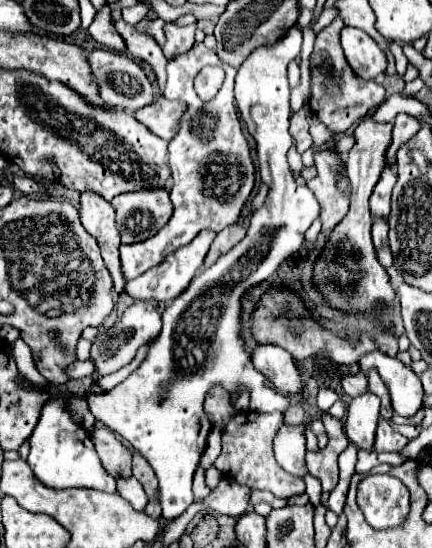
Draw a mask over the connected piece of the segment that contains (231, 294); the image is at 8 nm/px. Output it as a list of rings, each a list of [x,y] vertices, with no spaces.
[[[291,28],[287,36],[283,36],[273,46],[257,48],[249,54],[249,58],[241,64],[235,76],[235,104],[241,112],[241,118],[249,126],[249,134],[257,142],[257,156],[259,156],[259,170],[261,180],[269,184],[269,196],[265,204],[253,214],[251,226],[247,236],[225,256],[221,256],[213,266],[201,270],[193,282],[163,310],[163,330],[159,338],[149,346],[149,352],[145,360],[139,364],[135,372],[131,372],[121,384],[111,388],[103,394],[89,394],[89,410],[91,414],[111,428],[117,436],[121,436],[125,442],[129,442],[143,458],[151,464],[159,478],[159,490],[161,490],[161,518],[165,522],[181,516],[187,506],[193,502],[193,474],[199,466],[201,454],[207,444],[207,436],[211,432],[211,422],[205,416],[203,402],[213,386],[223,386],[231,396],[239,394],[241,390],[249,390],[251,394],[251,410],[257,412],[285,412],[289,408],[289,402],[285,396],[281,396],[277,390],[271,390],[267,386],[265,376],[253,366],[249,350],[245,350],[245,340],[241,336],[241,298],[257,284],[265,282],[275,274],[279,264],[287,260],[289,256],[297,254],[303,246],[303,238],[307,228],[315,218],[319,218],[319,204],[313,196],[313,192],[307,186],[301,186],[295,182],[295,176],[287,164],[287,150],[293,146],[293,138],[289,134],[289,86],[287,86],[287,64],[295,60],[301,52],[303,36],[299,30]]]

